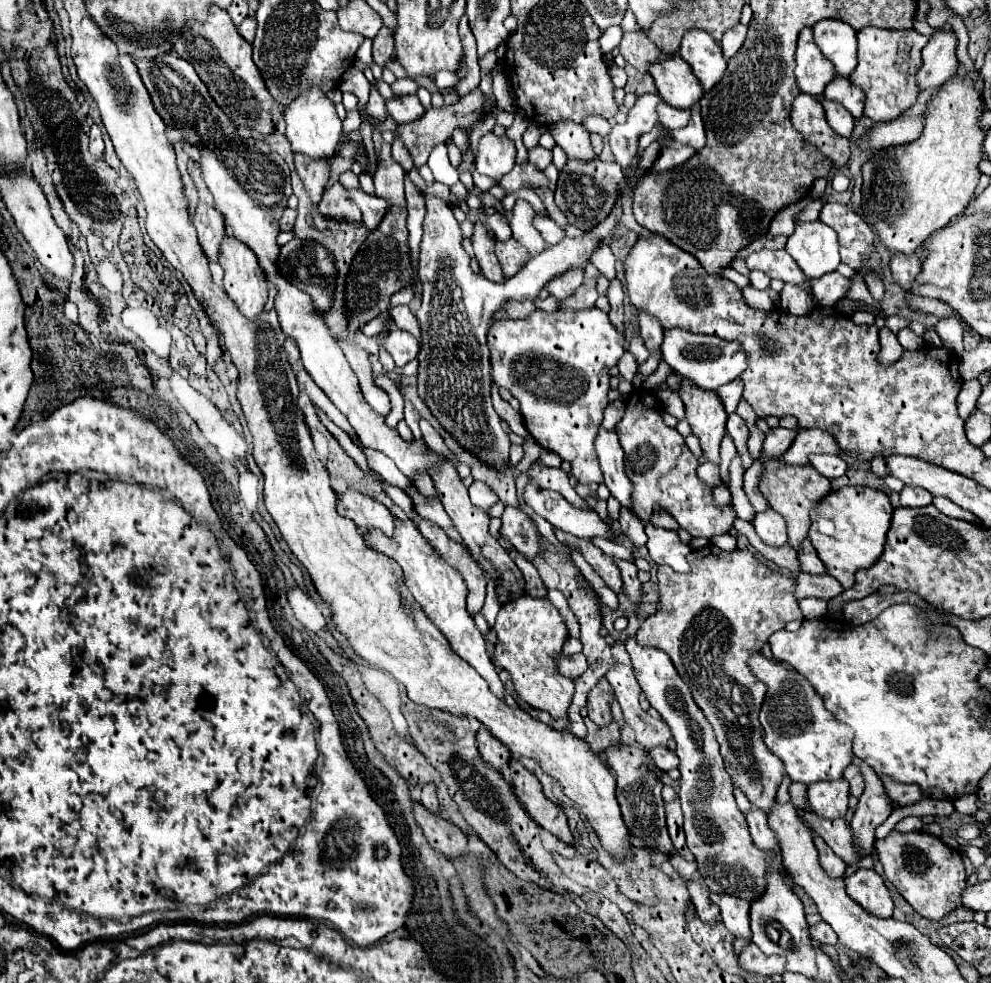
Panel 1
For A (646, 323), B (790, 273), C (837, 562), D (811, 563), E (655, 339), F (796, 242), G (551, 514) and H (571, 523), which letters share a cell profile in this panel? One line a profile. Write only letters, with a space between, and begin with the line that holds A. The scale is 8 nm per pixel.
A E
B
C
D
F
G H

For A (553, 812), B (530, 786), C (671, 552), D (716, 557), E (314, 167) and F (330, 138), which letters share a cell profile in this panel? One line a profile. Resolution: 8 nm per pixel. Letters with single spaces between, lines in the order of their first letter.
A B
C
D
E
F

